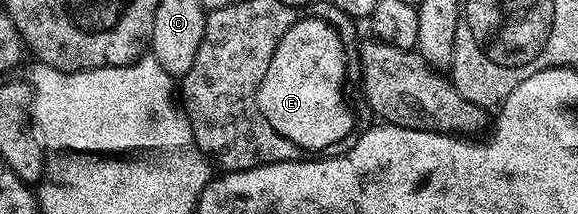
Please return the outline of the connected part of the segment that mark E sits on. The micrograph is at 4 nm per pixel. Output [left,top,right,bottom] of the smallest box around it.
[257,17,354,154]

